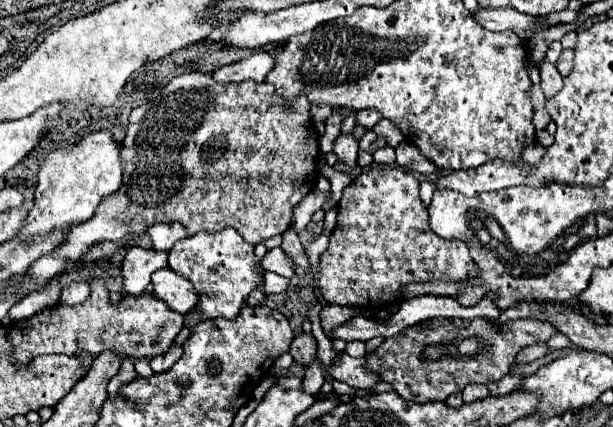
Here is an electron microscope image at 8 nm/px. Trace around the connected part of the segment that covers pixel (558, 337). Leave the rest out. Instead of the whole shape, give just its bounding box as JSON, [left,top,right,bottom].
[547,332,572,352]

